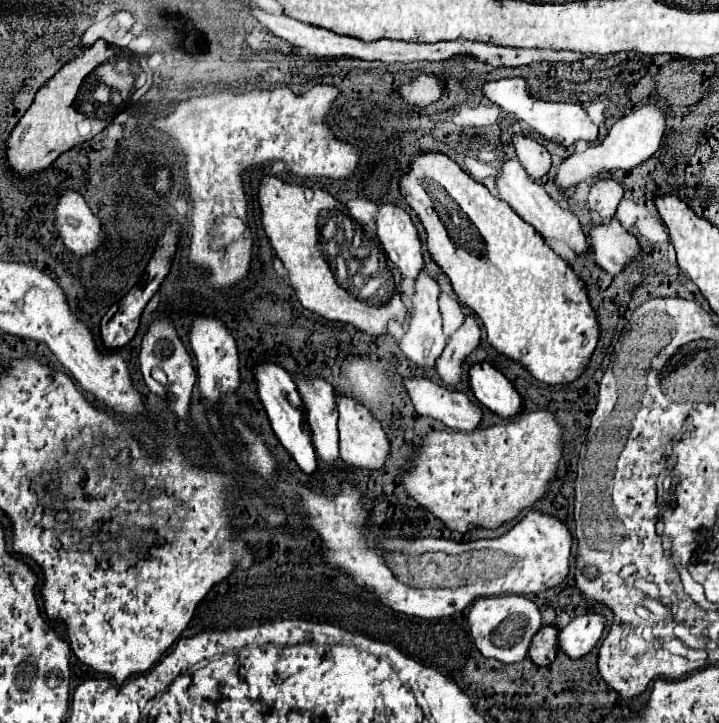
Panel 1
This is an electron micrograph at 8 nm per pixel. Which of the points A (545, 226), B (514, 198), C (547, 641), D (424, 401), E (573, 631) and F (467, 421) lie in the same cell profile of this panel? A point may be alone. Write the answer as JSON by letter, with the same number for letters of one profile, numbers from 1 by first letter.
{"A":1,"B":1,"C":2,"D":3,"E":4,"F":3}

